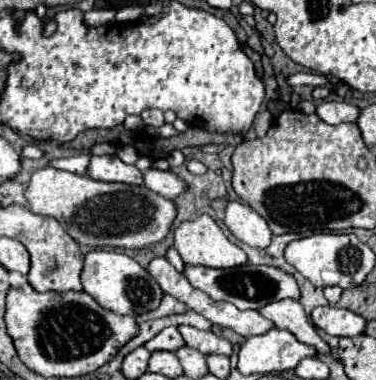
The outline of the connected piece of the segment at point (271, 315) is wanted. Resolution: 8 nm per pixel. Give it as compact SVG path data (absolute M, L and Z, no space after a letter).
M282 300L282 302L272 302L260 310L260 314L268 320L274 322L276 328L284 328L292 332L300 342L314 346L318 354L330 354L330 346L318 336L316 328L310 324L306 312L302 310L300 302L296 300Z

